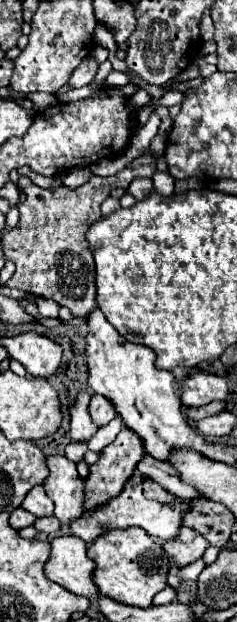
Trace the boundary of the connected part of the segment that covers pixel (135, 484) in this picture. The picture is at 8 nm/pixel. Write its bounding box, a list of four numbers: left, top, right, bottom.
[70,473,190,545]

